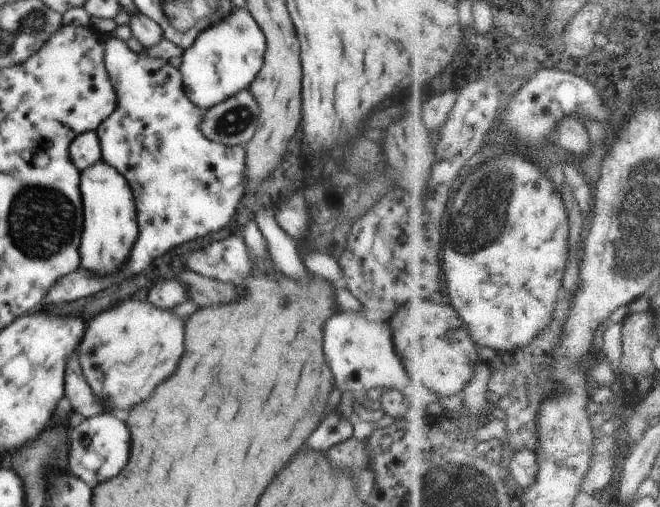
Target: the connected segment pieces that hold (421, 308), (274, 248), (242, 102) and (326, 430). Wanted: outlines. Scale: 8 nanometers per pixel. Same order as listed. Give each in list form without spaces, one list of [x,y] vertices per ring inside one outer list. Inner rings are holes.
[[[430,300],[409,301],[392,314],[390,328],[394,351],[408,379],[422,381],[444,400],[465,391],[469,386],[481,360],[478,354],[480,346],[474,341],[470,326],[462,320],[454,306],[446,306],[442,300],[440,304]]]
[[[264,207],[256,213],[255,220],[267,240],[276,268],[292,278],[306,276],[306,268],[296,251],[296,242],[281,229],[273,215],[270,207]]]
[[[248,89],[241,90],[203,110],[200,132],[212,142],[228,146],[245,145],[256,132],[258,108],[252,93]]]
[[[330,412],[308,438],[308,446],[314,450],[328,450],[330,446],[352,437],[353,425],[354,421],[344,419],[339,412]]]

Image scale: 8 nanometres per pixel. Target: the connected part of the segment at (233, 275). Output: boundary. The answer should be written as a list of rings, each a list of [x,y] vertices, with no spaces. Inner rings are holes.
[[[232,234],[223,240],[212,241],[207,246],[194,249],[182,258],[186,269],[222,280],[240,284],[250,272],[250,256],[240,238]]]

